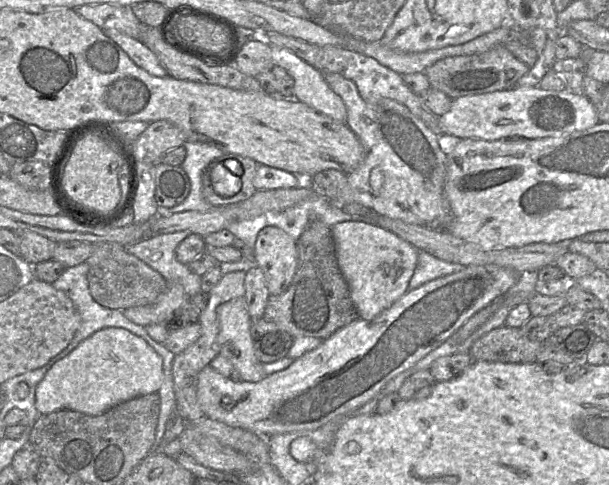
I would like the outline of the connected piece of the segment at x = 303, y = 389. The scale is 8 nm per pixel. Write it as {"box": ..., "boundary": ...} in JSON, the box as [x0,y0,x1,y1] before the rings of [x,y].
{"box":[197,265,519,438],"boundary":[[[469,265],[463,270],[408,290],[372,320],[358,318],[337,330],[320,346],[306,352],[288,368],[266,375],[259,382],[232,381],[205,366],[198,375],[197,401],[209,419],[268,438],[294,431],[313,431],[338,416],[347,415],[373,398],[398,374],[411,369],[451,337],[467,320],[500,298],[518,281],[519,272],[496,265]]]}

